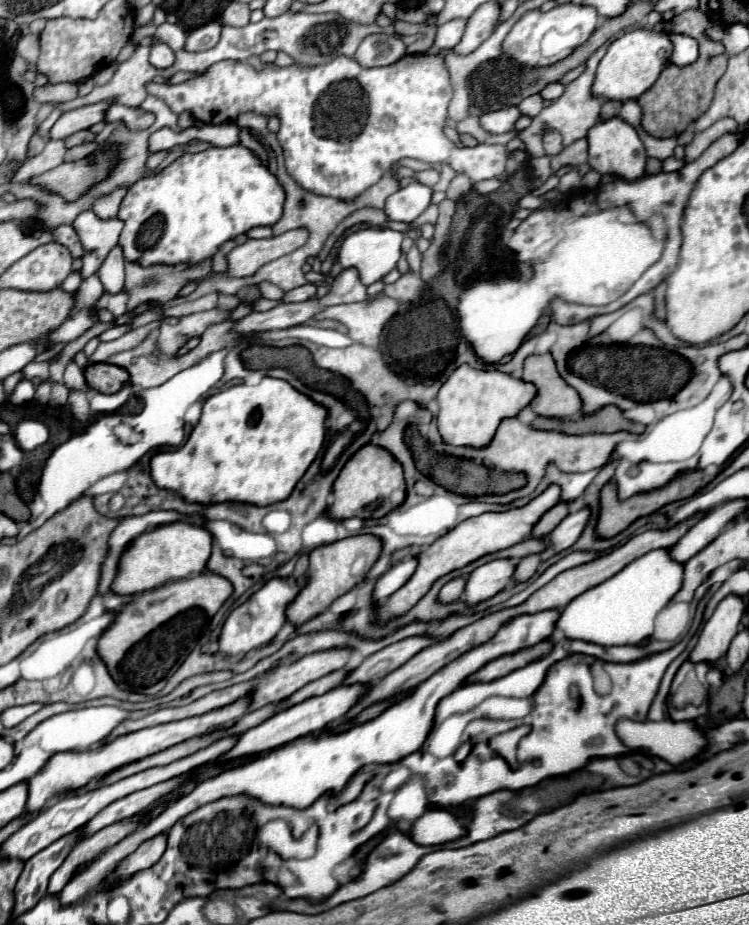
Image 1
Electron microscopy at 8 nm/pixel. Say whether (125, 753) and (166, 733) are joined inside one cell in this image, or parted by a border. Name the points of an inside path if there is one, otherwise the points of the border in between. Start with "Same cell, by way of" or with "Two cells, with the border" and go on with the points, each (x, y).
Same cell, by way of (145, 742)

